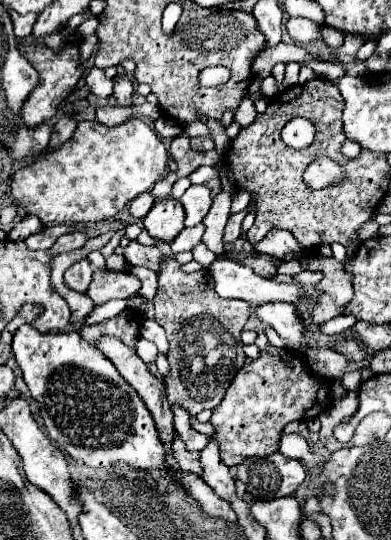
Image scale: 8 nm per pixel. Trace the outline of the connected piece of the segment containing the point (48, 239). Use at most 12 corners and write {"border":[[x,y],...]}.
{"border":[[68,225],[46,227],[26,239],[28,249],[50,249]]}

